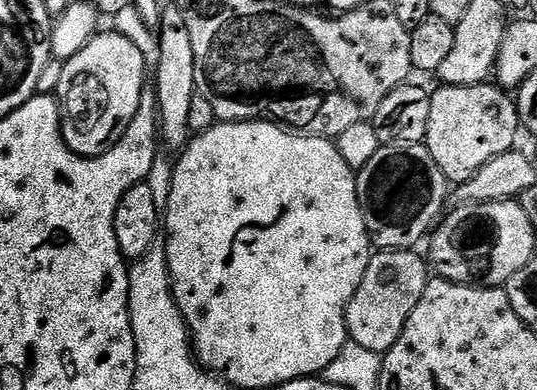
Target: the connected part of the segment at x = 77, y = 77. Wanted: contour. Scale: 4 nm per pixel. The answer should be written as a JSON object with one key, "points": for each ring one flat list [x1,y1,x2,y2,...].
{"points":[[113,29,97,33,72,59,62,64,63,72,59,75,59,125,63,129,63,140,69,149,78,155,100,155,109,150,129,129,133,117,137,117,137,109,143,100,145,84,149,79,149,68,143,60,141,49,129,41,129,37,121,37]]}

